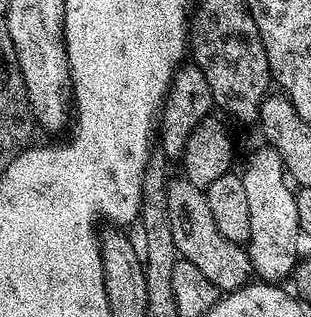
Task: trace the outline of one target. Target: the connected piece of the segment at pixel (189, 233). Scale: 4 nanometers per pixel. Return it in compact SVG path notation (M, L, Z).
M179 181L168 183L170 228L179 257L190 260L190 264L201 270L202 276L206 276L206 280L210 280L210 284L217 286L221 292L231 292L249 285L252 262L247 249L239 242L226 240L226 236L216 230L214 216L210 216L207 193L193 182Z

